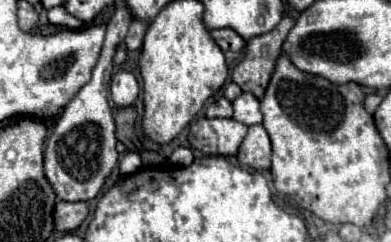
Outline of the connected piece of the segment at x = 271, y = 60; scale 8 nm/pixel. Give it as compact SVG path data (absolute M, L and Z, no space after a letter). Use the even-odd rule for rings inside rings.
M286 16L274 30L252 38L248 42L244 60L232 72L232 80L244 92L254 94L258 100L266 92L266 86L274 72L274 64L276 64L278 56L282 54L282 50L280 50L282 40L290 32L290 24L294 24L294 18Z

